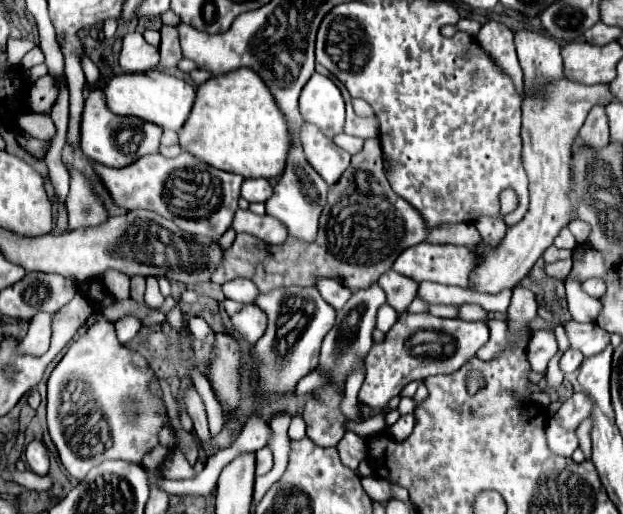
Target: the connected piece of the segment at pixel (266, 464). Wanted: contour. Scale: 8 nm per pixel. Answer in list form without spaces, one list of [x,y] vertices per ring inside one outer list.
[[[264,446],[256,452],[256,474],[262,476],[268,474],[270,470],[272,470],[272,452],[268,446]]]

